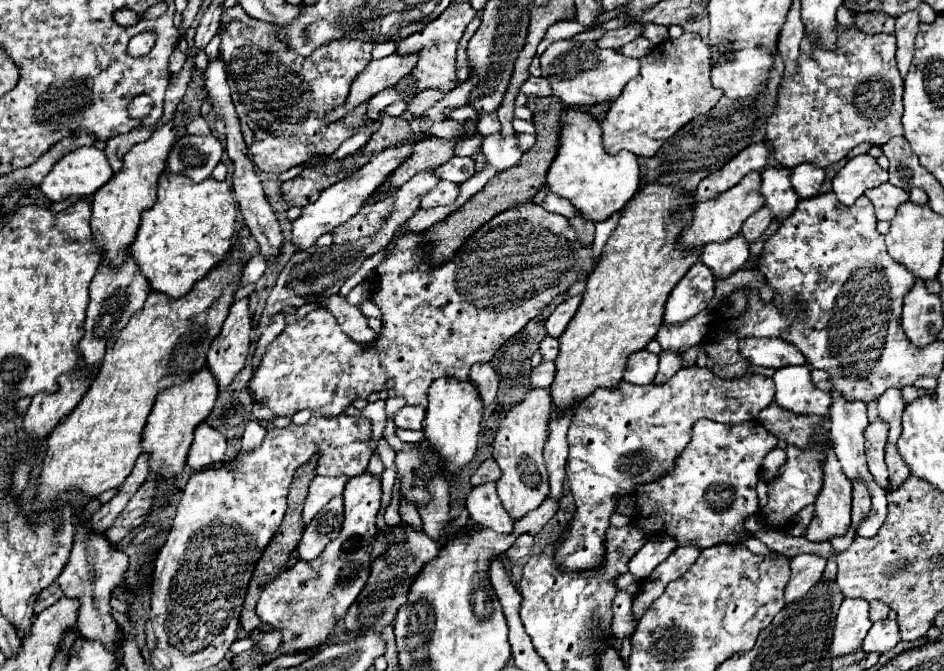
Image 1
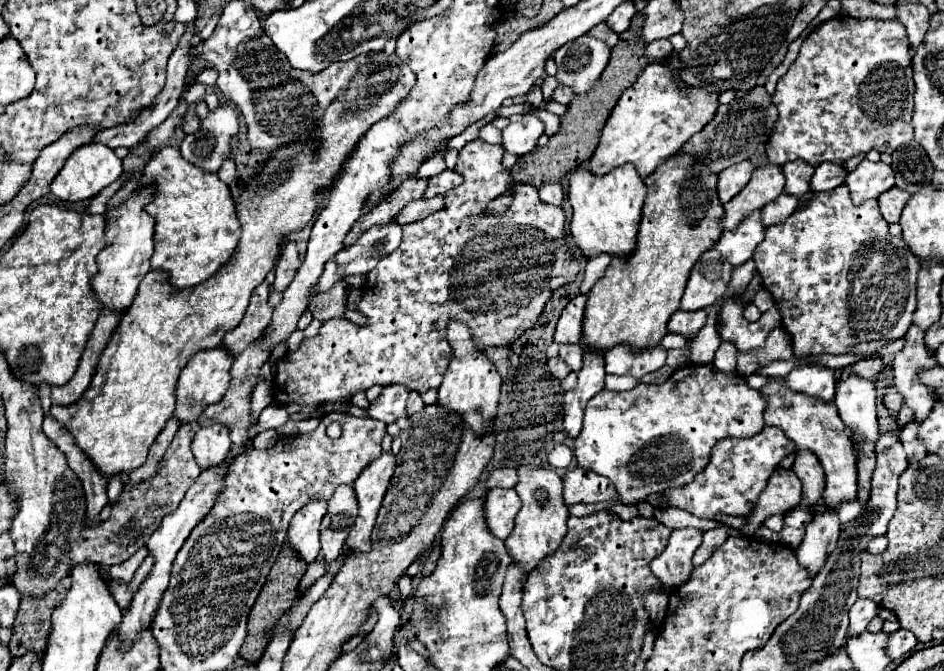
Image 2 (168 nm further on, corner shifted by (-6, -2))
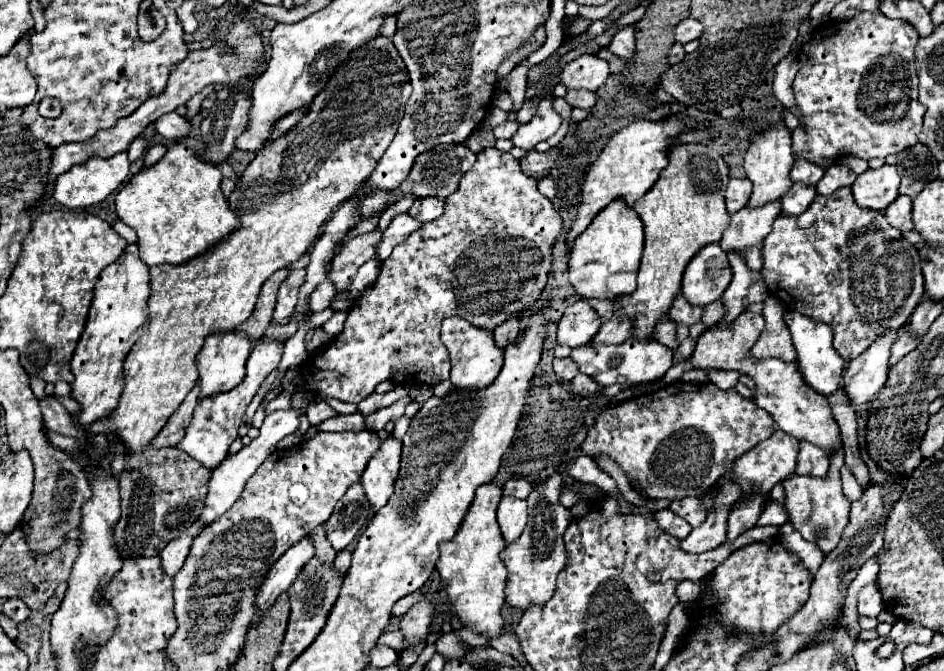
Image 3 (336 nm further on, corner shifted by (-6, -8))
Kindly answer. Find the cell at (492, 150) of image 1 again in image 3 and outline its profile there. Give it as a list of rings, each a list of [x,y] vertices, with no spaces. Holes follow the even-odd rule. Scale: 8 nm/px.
[[[542,100],[532,116],[532,120],[524,126],[518,128],[518,132],[512,136],[514,146],[524,148],[524,150],[532,150],[538,142],[548,140],[562,124],[560,114],[554,110],[552,100]]]

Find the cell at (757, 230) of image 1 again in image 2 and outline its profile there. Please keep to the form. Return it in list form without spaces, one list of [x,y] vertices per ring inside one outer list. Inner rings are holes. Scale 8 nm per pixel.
[[[780,194],[774,202],[762,208],[762,224],[772,226],[784,222],[798,208],[798,204],[798,198],[788,198],[788,194]]]

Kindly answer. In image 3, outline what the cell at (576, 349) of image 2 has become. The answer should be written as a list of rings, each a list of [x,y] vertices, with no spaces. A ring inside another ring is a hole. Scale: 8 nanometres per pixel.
[[[630,338],[622,344],[586,344],[572,350],[572,360],[578,364],[580,372],[596,380],[600,386],[612,386],[612,384],[624,384],[624,382],[654,382],[662,378],[668,368],[672,366],[674,352],[666,346],[662,346],[656,340],[642,340],[642,338]]]

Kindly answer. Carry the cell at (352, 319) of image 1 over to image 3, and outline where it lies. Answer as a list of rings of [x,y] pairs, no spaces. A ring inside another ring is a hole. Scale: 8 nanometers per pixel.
[[[326,278],[324,282],[320,282],[320,284],[314,288],[314,292],[310,294],[310,308],[312,308],[312,312],[322,312],[322,310],[326,310],[326,308],[330,306],[334,294],[336,294],[336,288],[334,288],[334,284],[332,284],[328,278]]]

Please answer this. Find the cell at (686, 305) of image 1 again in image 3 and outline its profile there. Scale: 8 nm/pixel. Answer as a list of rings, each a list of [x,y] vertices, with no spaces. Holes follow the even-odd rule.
[[[712,242],[696,254],[682,276],[682,294],[696,306],[706,306],[718,300],[732,280],[732,270],[726,252],[718,242]]]

